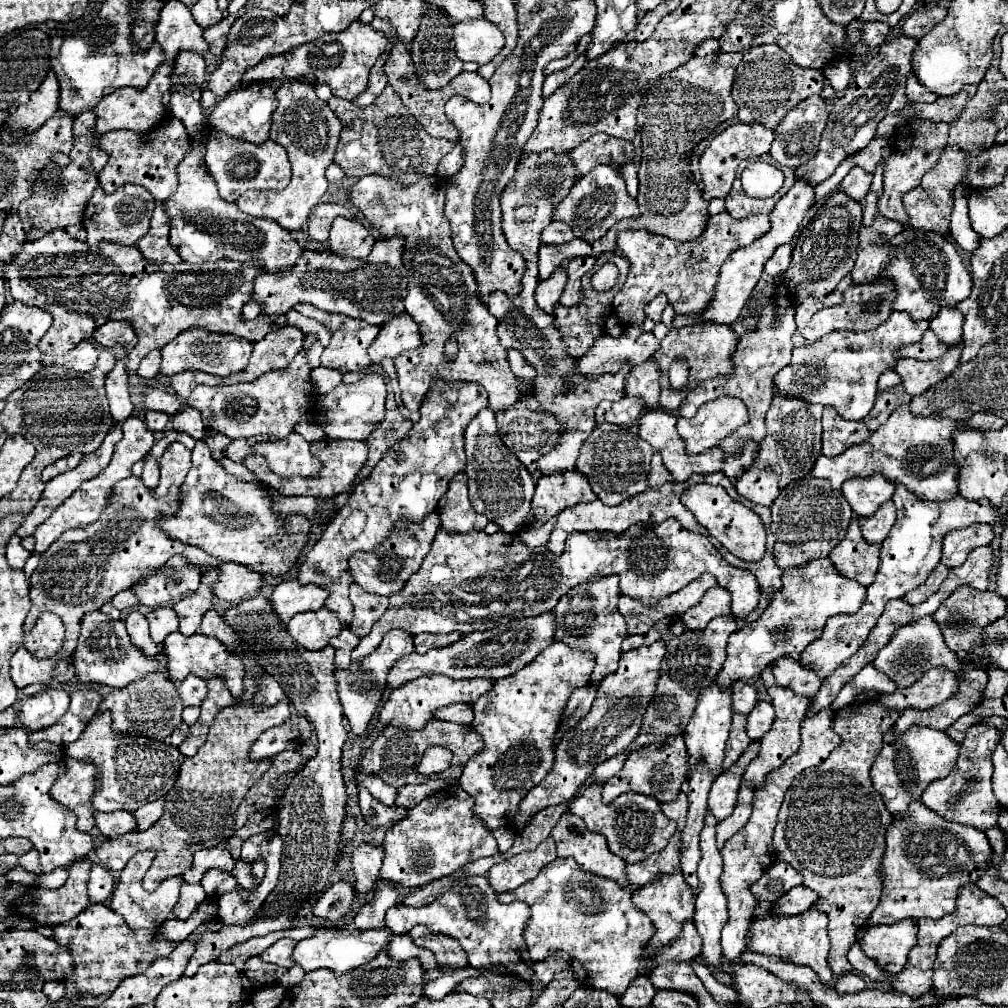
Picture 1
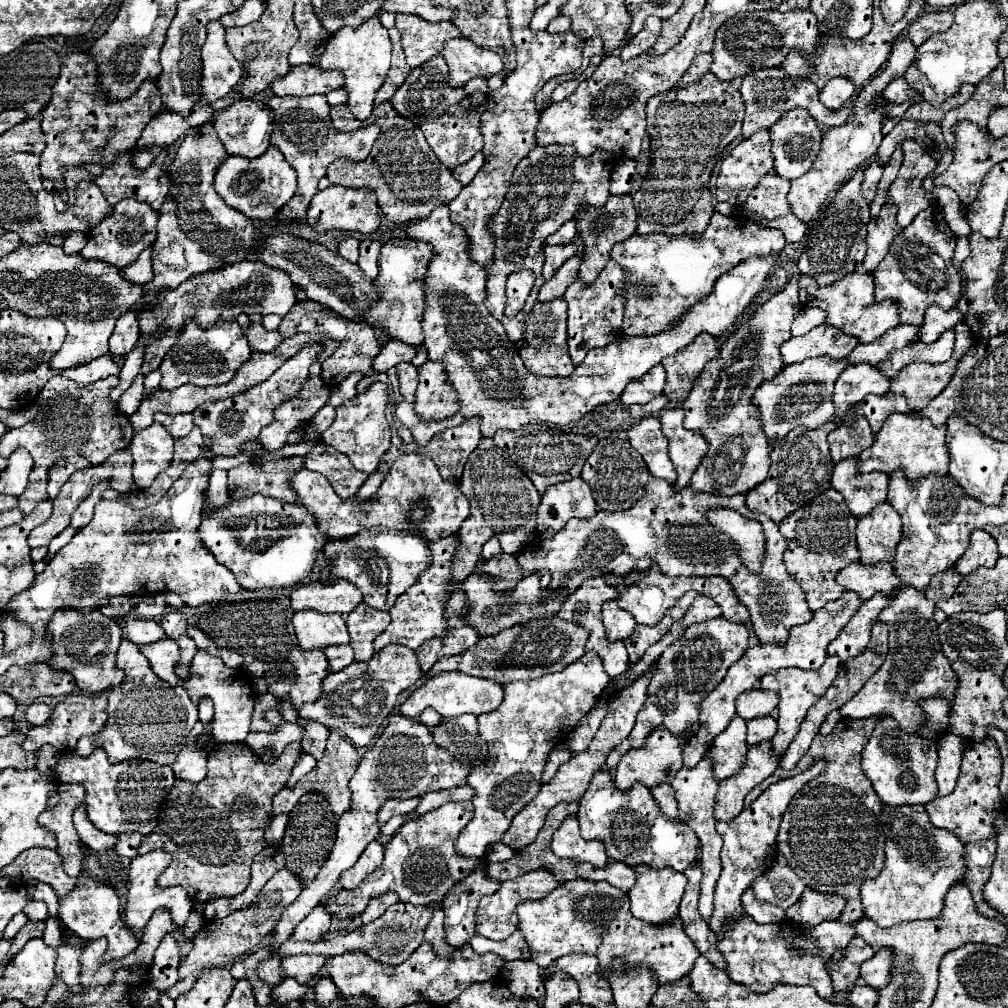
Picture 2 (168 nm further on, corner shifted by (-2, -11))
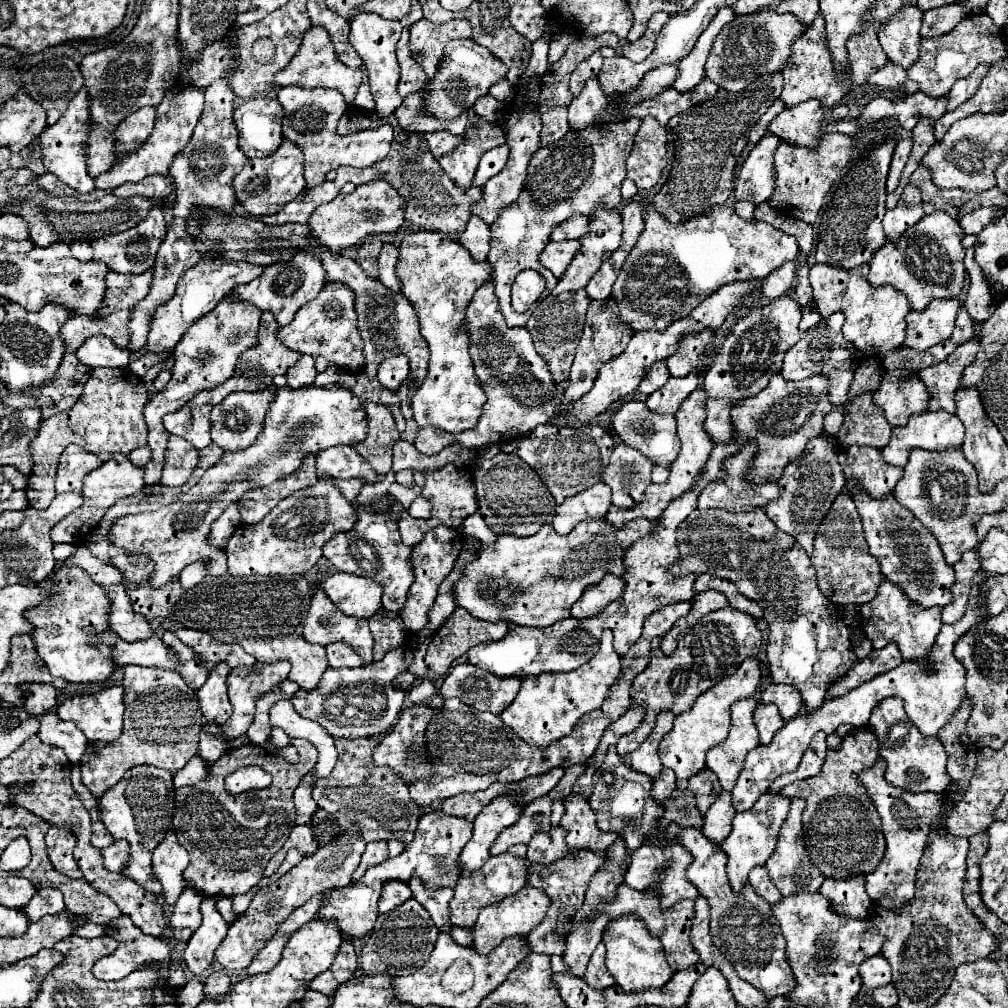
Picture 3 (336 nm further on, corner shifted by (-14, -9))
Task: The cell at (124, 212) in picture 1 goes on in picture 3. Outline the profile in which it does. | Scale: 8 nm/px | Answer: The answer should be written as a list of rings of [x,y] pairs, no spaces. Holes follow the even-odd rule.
[[[157,207],[137,227],[133,227],[129,231],[123,231],[123,233],[115,233],[115,235],[107,235],[107,237],[91,241],[91,247],[95,251],[93,259],[103,261],[115,273],[125,273],[125,275],[145,273],[145,271],[149,271],[153,267],[157,249],[159,249],[165,233],[167,233],[167,227],[165,227],[165,219],[163,219],[163,209]]]

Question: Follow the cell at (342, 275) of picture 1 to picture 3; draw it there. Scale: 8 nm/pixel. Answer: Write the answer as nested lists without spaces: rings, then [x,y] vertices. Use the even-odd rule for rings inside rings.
[[[417,231],[417,233],[409,233],[405,235],[401,247],[399,247],[401,255],[397,261],[397,275],[403,283],[403,295],[413,303],[413,307],[417,309],[417,315],[421,319],[421,333],[433,353],[433,365],[429,365],[429,373],[427,379],[423,381],[423,385],[417,389],[415,397],[413,397],[413,417],[415,423],[419,427],[439,427],[451,433],[461,433],[467,429],[473,429],[481,417],[481,407],[487,403],[485,393],[477,381],[477,375],[473,371],[473,361],[469,355],[469,333],[465,329],[465,309],[467,303],[471,301],[473,293],[489,283],[493,279],[493,269],[491,263],[487,261],[473,261],[471,253],[455,239],[449,237],[445,233],[439,231]]]

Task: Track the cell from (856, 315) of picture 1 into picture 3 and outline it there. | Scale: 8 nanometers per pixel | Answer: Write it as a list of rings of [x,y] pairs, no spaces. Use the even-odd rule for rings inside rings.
[[[833,313],[831,317],[821,319],[809,331],[801,333],[801,339],[797,341],[797,345],[793,345],[785,353],[783,367],[781,367],[781,377],[787,379],[787,381],[799,381],[799,379],[805,379],[805,377],[811,377],[811,375],[825,373],[825,377],[829,379],[829,387],[827,387],[829,401],[835,407],[847,403],[847,399],[849,399],[849,387],[853,383],[853,373],[861,365],[861,359],[863,359],[863,355],[859,353],[859,349],[855,349],[855,345],[851,345],[843,337],[843,333],[841,333],[843,321],[845,321],[843,313]]]

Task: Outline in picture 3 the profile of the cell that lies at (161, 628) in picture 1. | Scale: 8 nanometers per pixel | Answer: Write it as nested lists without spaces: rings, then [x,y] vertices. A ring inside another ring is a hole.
[[[109,585],[109,587],[103,587],[103,589],[105,589],[105,593],[111,601],[109,621],[107,621],[111,631],[117,633],[123,641],[129,641],[129,643],[149,639],[153,635],[153,629],[143,615],[133,611],[125,587],[123,585]]]

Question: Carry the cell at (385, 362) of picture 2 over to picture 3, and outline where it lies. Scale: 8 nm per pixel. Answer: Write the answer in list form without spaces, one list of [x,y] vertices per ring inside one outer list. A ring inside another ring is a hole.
[[[397,355],[397,357],[385,359],[379,363],[377,379],[379,379],[381,387],[397,393],[401,383],[407,379],[407,373],[409,373],[409,359],[403,355]]]

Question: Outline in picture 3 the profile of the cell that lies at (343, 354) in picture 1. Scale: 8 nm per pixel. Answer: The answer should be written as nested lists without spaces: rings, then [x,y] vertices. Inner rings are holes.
[[[327,283],[321,293],[305,303],[295,319],[281,327],[277,337],[293,351],[309,353],[313,357],[325,357],[329,363],[337,363],[347,373],[361,373],[363,371],[363,341],[357,331],[357,317],[355,317],[355,295],[347,285]]]

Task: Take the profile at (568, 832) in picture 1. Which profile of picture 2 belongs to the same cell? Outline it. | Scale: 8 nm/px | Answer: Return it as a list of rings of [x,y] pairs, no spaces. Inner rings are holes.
[[[575,815],[565,819],[561,823],[561,827],[555,831],[551,849],[561,859],[575,859],[577,863],[591,863],[593,867],[607,867],[607,863],[609,863],[603,843],[585,841],[579,835],[579,823],[577,823]]]

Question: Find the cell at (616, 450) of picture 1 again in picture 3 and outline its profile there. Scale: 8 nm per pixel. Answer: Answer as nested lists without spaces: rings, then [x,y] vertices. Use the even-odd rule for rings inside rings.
[[[619,443],[611,453],[611,463],[603,473],[603,481],[613,491],[613,505],[629,509],[643,499],[643,491],[651,483],[653,463],[637,449]]]

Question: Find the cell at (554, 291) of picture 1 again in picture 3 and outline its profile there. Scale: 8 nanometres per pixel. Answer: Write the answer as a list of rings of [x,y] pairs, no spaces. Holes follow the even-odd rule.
[[[597,209],[589,217],[589,231],[579,239],[581,249],[575,253],[563,277],[559,277],[553,295],[587,287],[593,273],[601,267],[603,251],[615,251],[621,243],[621,215],[613,209]]]

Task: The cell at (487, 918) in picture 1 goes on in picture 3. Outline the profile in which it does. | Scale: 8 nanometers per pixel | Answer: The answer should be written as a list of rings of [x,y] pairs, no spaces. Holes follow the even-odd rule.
[[[503,853],[503,855],[489,857],[489,861],[483,867],[479,867],[475,873],[461,875],[459,877],[459,885],[455,885],[455,889],[453,889],[455,895],[453,895],[451,903],[449,903],[451,923],[457,925],[457,927],[471,929],[475,925],[475,921],[477,921],[479,911],[485,905],[499,903],[499,900],[514,895],[527,885],[528,867],[529,863],[527,863],[527,859],[515,857],[511,853]]]

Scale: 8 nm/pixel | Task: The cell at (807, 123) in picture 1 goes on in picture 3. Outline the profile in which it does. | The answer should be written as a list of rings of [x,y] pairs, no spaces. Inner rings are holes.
[[[811,99],[795,107],[785,107],[771,123],[769,133],[775,133],[783,141],[797,147],[817,147],[821,137],[823,109],[819,101]]]

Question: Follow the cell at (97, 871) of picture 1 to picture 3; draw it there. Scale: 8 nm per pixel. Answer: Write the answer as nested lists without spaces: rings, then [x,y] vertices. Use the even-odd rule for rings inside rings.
[[[121,915],[117,921],[111,921],[107,927],[105,927],[105,933],[111,935],[113,939],[117,939],[119,947],[115,953],[99,959],[95,965],[93,965],[93,975],[101,981],[118,981],[133,973],[135,969],[143,969],[147,963],[157,963],[157,969],[159,969],[159,981],[155,985],[155,995],[153,995],[153,1005],[165,1005],[165,1003],[175,1003],[175,993],[171,991],[167,979],[169,979],[169,965],[171,965],[171,949],[167,945],[167,941],[161,941],[161,939],[155,939],[151,935],[145,935],[141,933],[141,929],[137,925],[133,925],[133,921],[127,917],[127,915]]]

